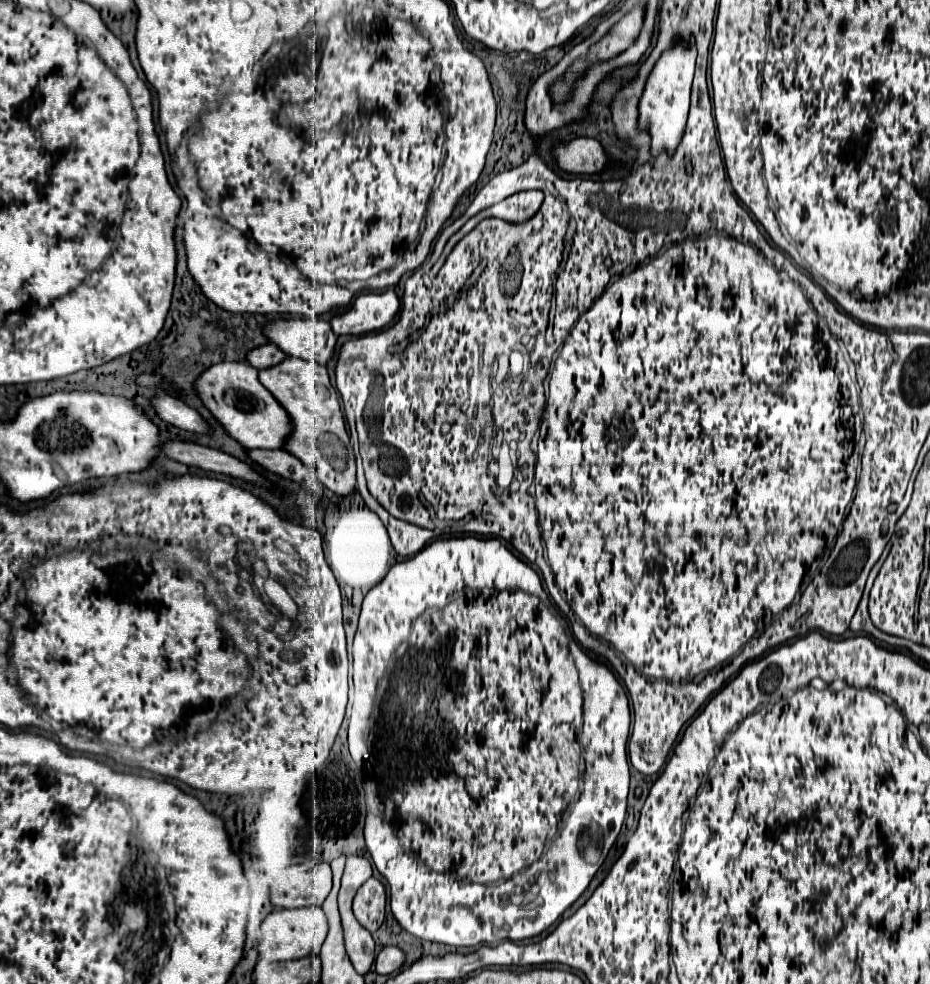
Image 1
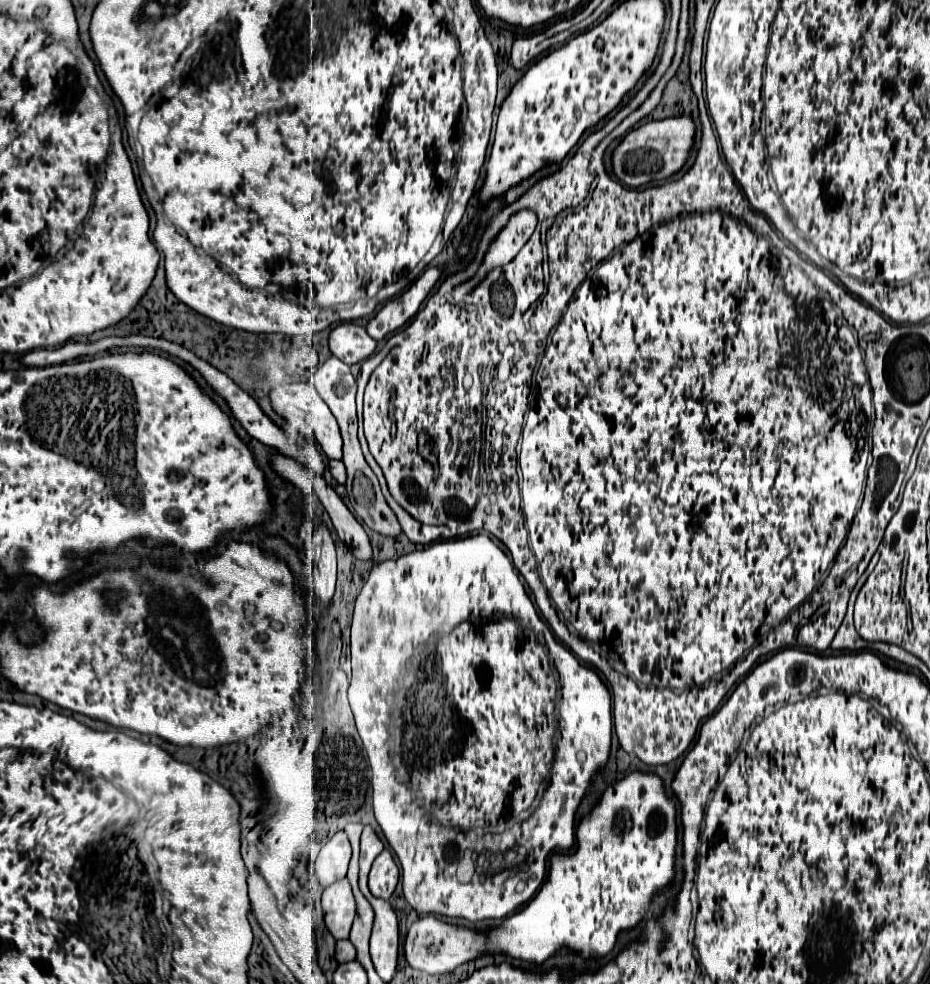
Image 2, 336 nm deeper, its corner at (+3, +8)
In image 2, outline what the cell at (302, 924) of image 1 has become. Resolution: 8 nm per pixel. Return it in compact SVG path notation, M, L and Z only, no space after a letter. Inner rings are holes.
M341 879L329 885L323 891L321 907L323 907L323 915L325 915L323 919L325 919L327 931L335 939L347 939L347 933L355 917L355 899L353 899L349 881Z

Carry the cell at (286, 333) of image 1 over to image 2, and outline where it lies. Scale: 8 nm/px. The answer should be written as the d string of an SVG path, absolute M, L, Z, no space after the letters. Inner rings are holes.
M339 323L329 333L331 355L341 359L347 365L365 361L377 347L377 341L371 339L365 327L355 323Z

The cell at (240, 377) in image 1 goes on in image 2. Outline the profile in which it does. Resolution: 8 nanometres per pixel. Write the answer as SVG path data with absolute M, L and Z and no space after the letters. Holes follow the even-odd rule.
M307 381L303 383L291 383L291 385L279 385L273 387L269 391L269 399L271 399L271 407L273 411L283 417L287 421L287 425L291 425L293 429L297 429L299 433L303 433L307 439L315 441L319 445L319 449L329 457L329 459L341 459L341 433L337 427L337 421L333 417L333 413L329 411L329 407L325 405L325 401L317 395L315 387Z

